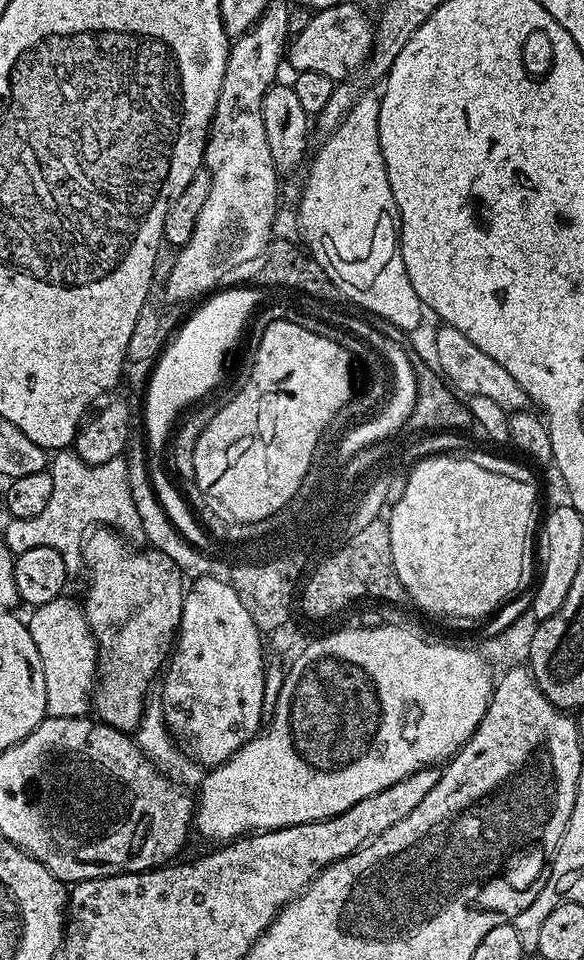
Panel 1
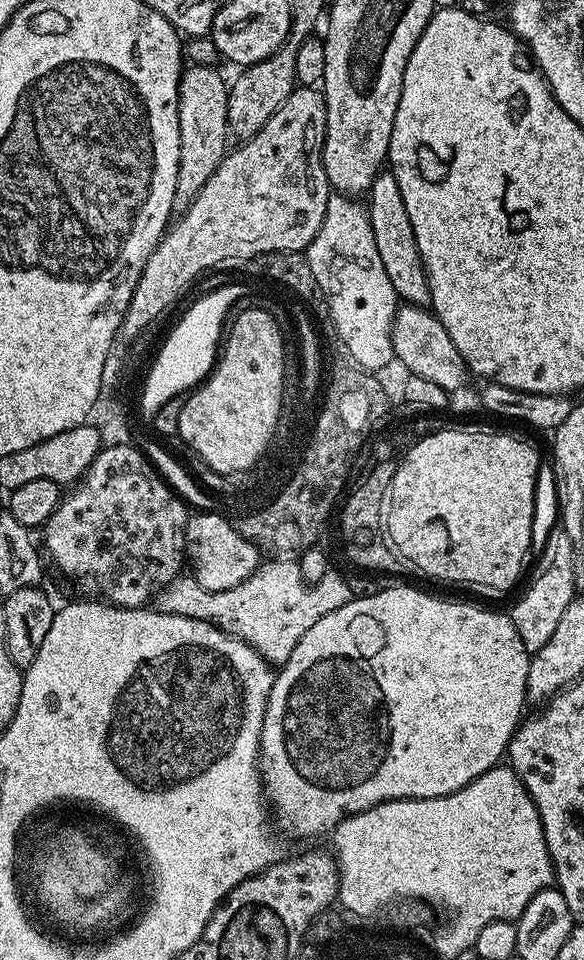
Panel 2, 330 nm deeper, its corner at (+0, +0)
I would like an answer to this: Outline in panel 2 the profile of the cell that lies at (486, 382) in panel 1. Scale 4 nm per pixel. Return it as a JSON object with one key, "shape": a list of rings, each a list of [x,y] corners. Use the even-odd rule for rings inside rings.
{"shape":[[[381,170],[372,179],[366,193],[366,207],[370,226],[374,230],[374,246],[378,246],[378,258],[382,258],[382,266],[386,266],[390,286],[394,286],[397,297],[404,304],[431,305],[428,275],[414,238],[414,226],[410,226],[410,214],[406,214],[406,202],[402,202],[402,190],[398,190],[392,171]]]}

